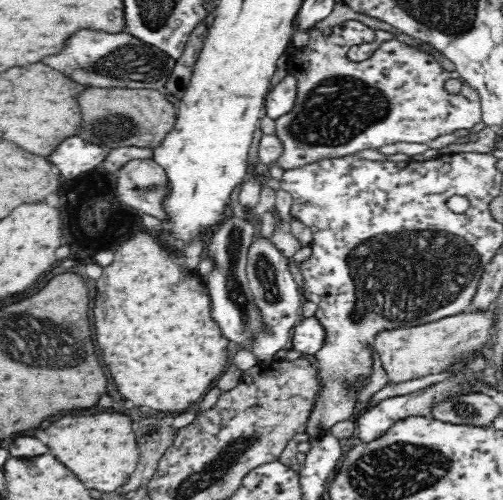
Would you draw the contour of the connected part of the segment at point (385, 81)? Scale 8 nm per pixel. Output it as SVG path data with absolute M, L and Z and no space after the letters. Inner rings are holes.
M357 20L344 21L343 23L332 27L331 30L332 32L330 33L330 36L328 36L324 35L319 28L314 27L314 29L309 31L310 41L308 45L302 49L295 48L293 53L287 55L288 73L297 79L297 98L294 107L286 115L282 115L282 117L275 119L275 134L283 143L283 152L277 159L276 165L280 165L282 169L294 169L294 167L302 167L302 165L308 165L308 163L314 163L321 159L352 155L362 151L362 149L377 150L383 145L392 145L393 143L429 143L433 139L436 139L436 137L440 137L440 135L454 133L454 131L458 131L458 129L472 129L475 125L478 125L478 123L483 121L478 92L472 89L472 86L468 85L468 82L456 70L445 70L432 54L414 50L414 48L410 48L408 44L392 39L381 42L380 46L377 47L372 55L366 60L354 62L346 56L348 49L350 49L352 45L372 43L375 39L374 30ZM448 79L458 79L458 81L462 83L458 93L450 93L444 88L444 83L446 83Z

